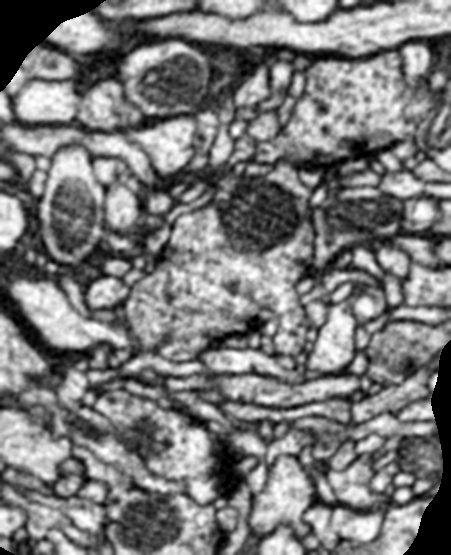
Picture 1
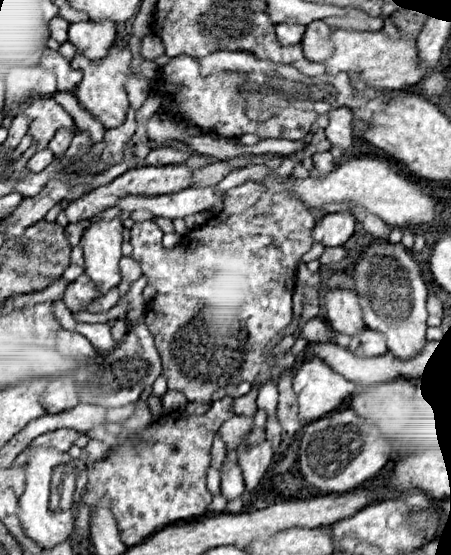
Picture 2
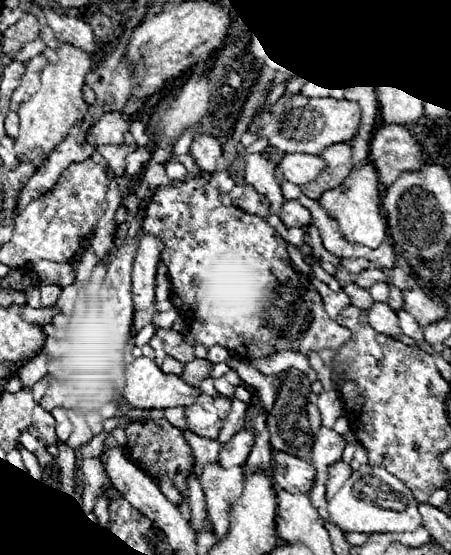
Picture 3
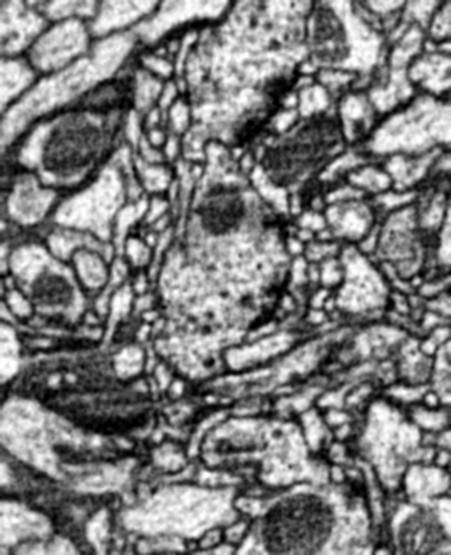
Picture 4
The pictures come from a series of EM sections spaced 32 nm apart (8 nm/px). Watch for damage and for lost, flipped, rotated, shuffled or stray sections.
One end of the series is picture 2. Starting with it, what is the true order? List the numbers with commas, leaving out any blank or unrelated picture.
2, 1, 3, 4

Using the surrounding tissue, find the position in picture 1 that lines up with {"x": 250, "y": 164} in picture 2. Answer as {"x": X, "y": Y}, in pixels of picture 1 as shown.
{"x": 169, "y": 378}

